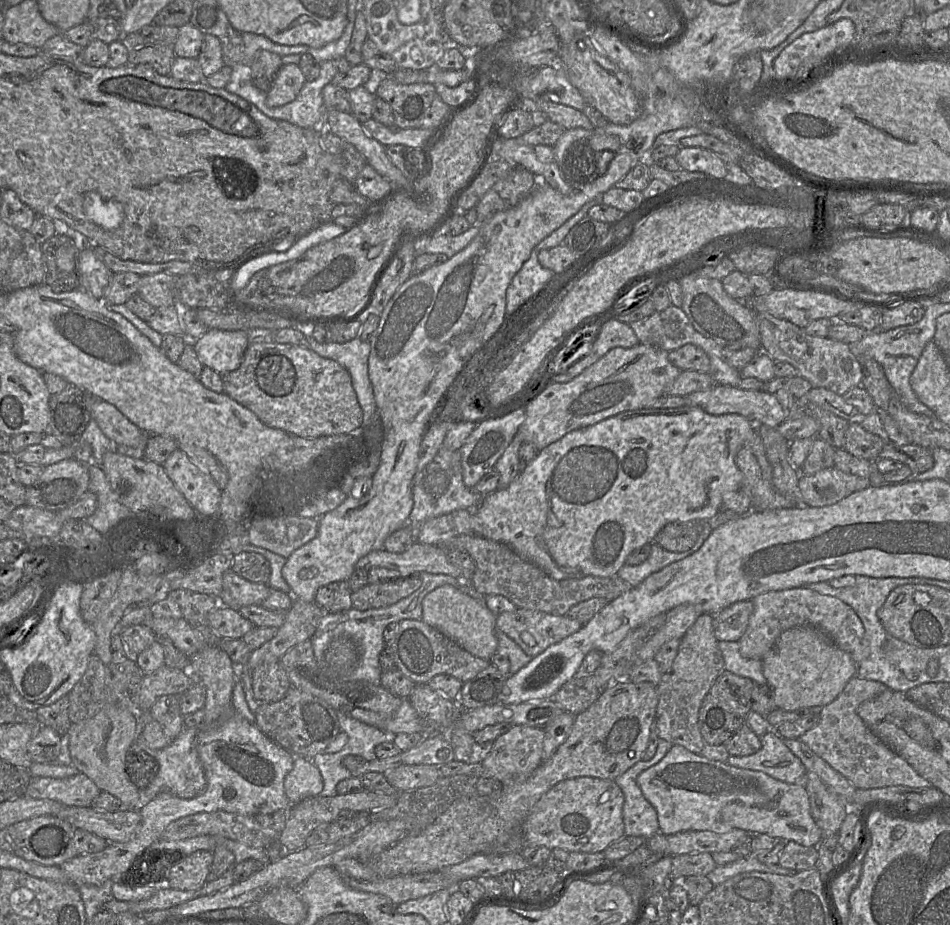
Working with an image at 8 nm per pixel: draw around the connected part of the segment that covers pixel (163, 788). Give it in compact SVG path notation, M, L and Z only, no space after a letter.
M184 727L177 738L167 747L160 750L147 750L147 752L157 760L159 771L147 788L139 789L137 808L130 810L137 810L139 812L142 807L162 792L169 792L180 798L188 799L204 791L207 781L197 752L197 733L198 729Z

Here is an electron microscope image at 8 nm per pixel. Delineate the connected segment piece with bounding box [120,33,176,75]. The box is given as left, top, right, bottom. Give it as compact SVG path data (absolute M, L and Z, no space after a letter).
M140 33L123 35L120 41L127 49L129 64L148 64L160 75L170 75L176 58L173 45L150 41Z

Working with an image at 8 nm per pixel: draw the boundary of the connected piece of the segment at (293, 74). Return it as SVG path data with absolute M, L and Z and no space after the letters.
M297 64L282 65L270 90L266 93L267 106L276 108L292 102L305 82L304 75Z

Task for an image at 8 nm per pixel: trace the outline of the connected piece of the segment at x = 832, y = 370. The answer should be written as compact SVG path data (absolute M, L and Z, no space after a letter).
M769 313L756 314L761 340L760 351L768 354L775 362L787 362L794 366L799 376L809 381L813 388L826 388L843 396L852 388L861 385L862 367L848 344L828 337L811 336L804 328Z

